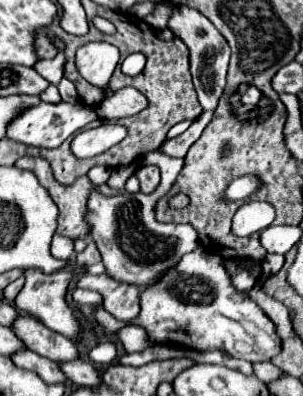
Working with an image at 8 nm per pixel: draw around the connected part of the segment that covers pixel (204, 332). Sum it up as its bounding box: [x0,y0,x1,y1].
[129,246,281,362]

